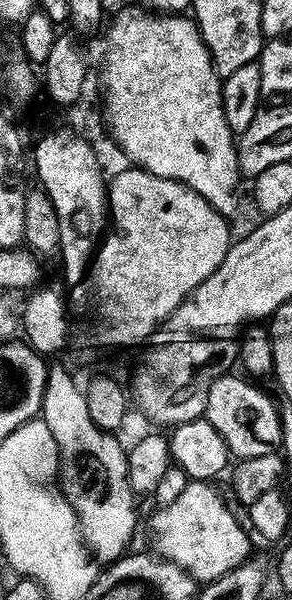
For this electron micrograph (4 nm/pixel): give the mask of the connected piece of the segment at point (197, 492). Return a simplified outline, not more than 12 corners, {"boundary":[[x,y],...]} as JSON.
{"boundary":[[210,481],[151,518],[154,553],[208,584],[252,557]]}

